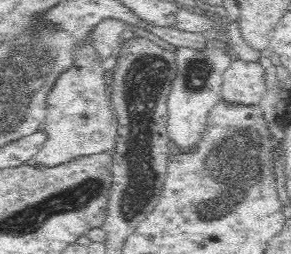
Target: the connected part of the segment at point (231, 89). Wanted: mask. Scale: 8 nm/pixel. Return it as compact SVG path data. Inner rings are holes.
M236 58L221 72L223 83L219 95L226 103L254 105L266 92L264 69L256 62Z

